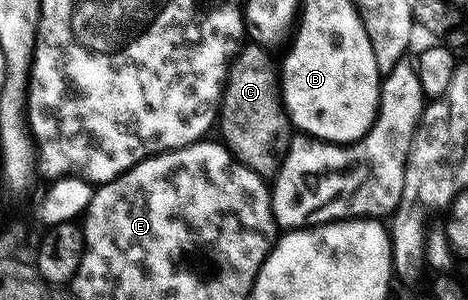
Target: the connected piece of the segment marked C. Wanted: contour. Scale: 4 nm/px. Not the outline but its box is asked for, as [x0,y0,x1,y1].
[220,42,292,181]

